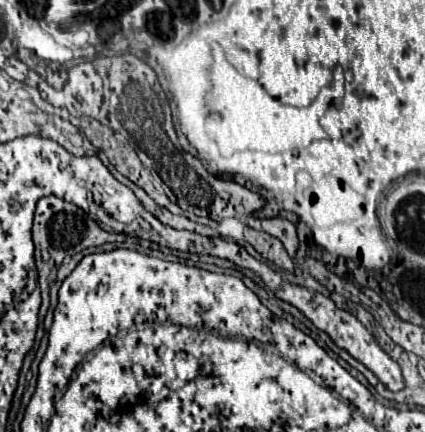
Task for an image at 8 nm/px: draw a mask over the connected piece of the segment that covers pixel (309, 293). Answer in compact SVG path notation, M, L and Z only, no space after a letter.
M229 242L229 260L231 260L231 262L235 262L235 264L241 266L241 268L247 268L247 270L255 272L255 274L269 286L269 290L271 290L277 298L281 298L281 300L293 304L295 308L299 308L299 312L301 312L305 318L309 318L319 330L327 332L327 334L331 336L331 340L333 340L339 348L347 350L355 360L359 360L361 364L365 364L391 392L403 390L405 384L403 384L403 376L401 376L399 364L397 364L395 360L391 360L391 358L381 350L381 346L375 342L373 334L371 334L353 314L349 314L347 310L339 310L331 298L327 298L327 296L323 296L323 294L319 294L319 292L313 292L313 290L309 290L309 288L303 288L303 286L295 286L295 284L285 282L285 280L283 280L273 268L269 268L265 262L261 264L259 260L255 260L245 248L241 248L241 250L243 250L243 254L241 254L239 248L241 248L239 244Z

